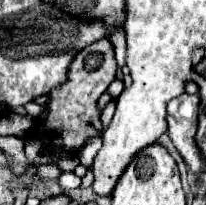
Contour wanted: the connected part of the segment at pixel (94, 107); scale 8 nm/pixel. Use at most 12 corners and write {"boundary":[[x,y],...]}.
{"boundary":[[108,38],[74,56],[35,137],[78,152],[102,134],[98,98],[116,78]]}

